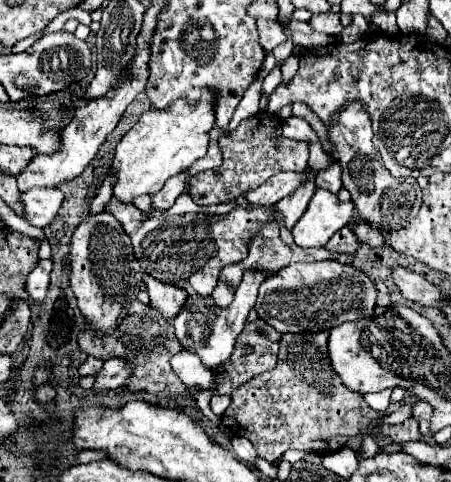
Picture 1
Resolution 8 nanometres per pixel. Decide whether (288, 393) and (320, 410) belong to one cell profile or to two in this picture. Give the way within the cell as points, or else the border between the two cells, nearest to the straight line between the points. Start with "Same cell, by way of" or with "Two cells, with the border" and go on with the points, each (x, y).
Same cell, by way of (314, 407)

